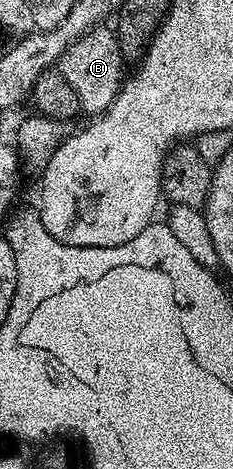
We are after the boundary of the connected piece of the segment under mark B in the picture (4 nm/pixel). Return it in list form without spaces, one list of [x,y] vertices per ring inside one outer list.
[[[107,25],[94,27],[85,33],[77,42],[70,43],[57,64],[57,70],[63,74],[65,81],[73,85],[73,93],[77,93],[79,110],[85,116],[98,117],[108,111],[117,97],[119,88],[125,78],[125,60],[119,50],[119,36]]]

